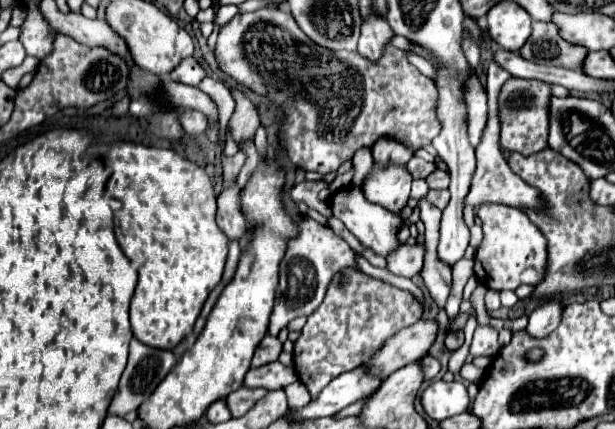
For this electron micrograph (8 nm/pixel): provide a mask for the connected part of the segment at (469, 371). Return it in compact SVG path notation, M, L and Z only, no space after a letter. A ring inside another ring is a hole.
M465 363L459 371L461 378L474 383L476 379L484 374L484 370L474 366L472 363Z

